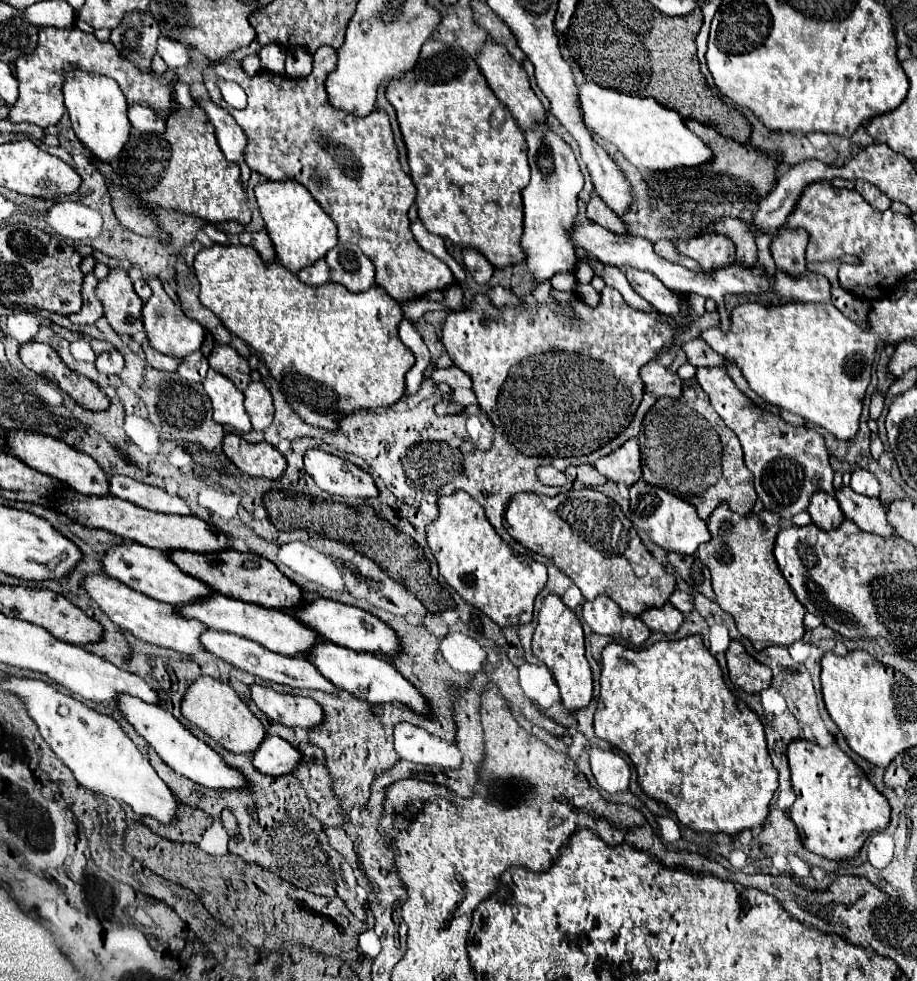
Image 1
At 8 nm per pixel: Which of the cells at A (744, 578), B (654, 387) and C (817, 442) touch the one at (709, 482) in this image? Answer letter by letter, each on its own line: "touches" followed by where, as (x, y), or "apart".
A: touches (730, 509)
B: touches (672, 397)
C: touches (734, 433)

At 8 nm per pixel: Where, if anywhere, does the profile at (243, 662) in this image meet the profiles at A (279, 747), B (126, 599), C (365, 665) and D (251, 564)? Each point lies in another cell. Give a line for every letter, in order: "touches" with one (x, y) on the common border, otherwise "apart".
A: apart
B: touches (199, 640)
C: touches (322, 674)
D: apart

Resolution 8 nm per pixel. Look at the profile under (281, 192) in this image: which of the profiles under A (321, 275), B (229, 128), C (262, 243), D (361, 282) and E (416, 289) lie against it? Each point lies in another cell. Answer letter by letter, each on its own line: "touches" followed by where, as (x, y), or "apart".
A: touches (311, 264)
B: apart
C: touches (271, 242)
D: touches (329, 249)
E: touches (313, 198)

